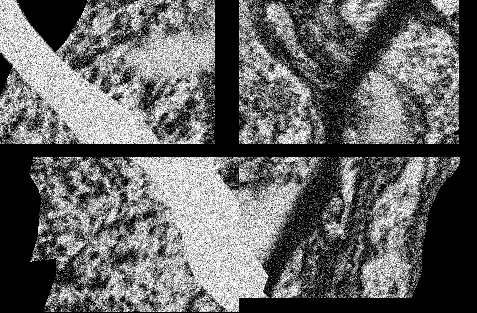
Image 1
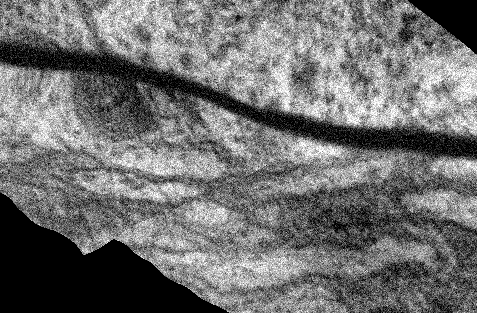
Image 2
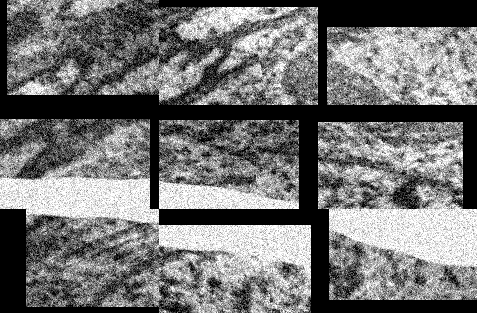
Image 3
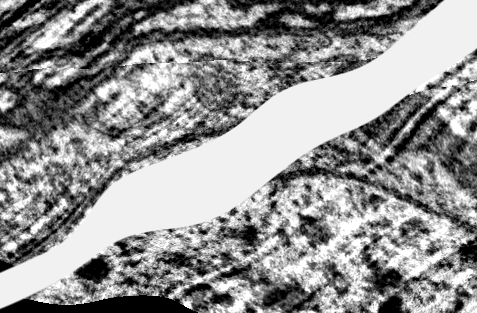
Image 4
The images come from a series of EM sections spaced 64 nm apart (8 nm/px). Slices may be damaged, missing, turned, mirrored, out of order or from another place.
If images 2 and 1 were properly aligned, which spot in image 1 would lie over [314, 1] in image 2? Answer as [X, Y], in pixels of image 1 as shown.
[55, 133]

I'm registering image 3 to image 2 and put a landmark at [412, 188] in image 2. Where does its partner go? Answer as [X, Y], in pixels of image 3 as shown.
[37, 126]

